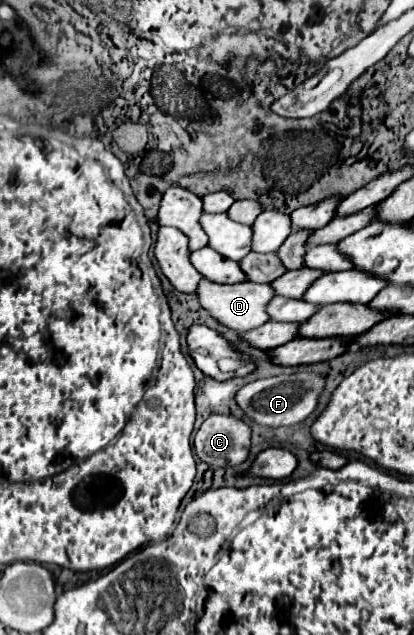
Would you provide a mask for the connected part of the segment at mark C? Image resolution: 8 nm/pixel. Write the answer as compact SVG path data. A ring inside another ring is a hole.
M213 414L197 430L193 446L209 466L239 466L249 458L251 428L237 416Z

